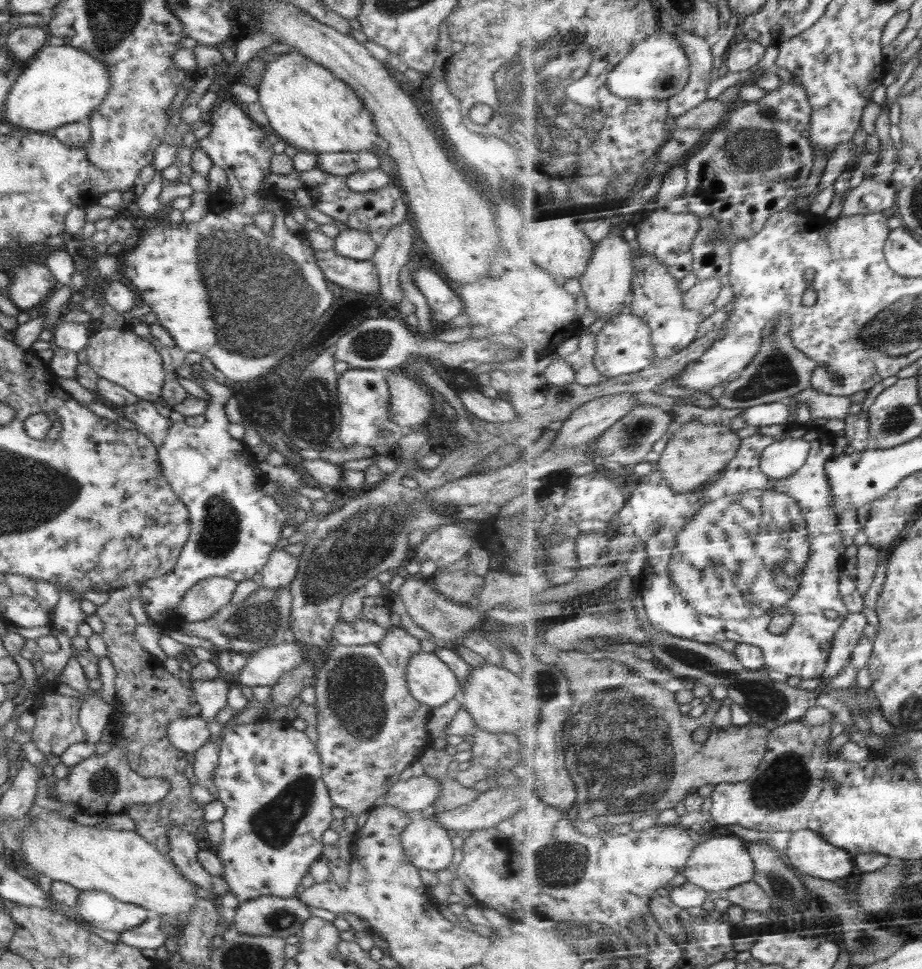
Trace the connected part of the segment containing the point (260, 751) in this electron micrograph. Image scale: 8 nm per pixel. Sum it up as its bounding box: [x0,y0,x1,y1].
[212,715,334,903]

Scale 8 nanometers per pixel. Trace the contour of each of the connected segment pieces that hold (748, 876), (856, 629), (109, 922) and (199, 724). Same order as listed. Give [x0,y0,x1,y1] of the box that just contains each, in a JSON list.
[[683,834,758,894],[823,612,868,681],[75,891,151,933],[167,716,211,756]]

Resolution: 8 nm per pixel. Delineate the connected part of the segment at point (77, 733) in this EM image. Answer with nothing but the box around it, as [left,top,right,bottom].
[31,681,86,756]

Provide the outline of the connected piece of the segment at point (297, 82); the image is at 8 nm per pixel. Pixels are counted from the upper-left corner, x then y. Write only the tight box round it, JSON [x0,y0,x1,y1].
[256,50,381,153]

